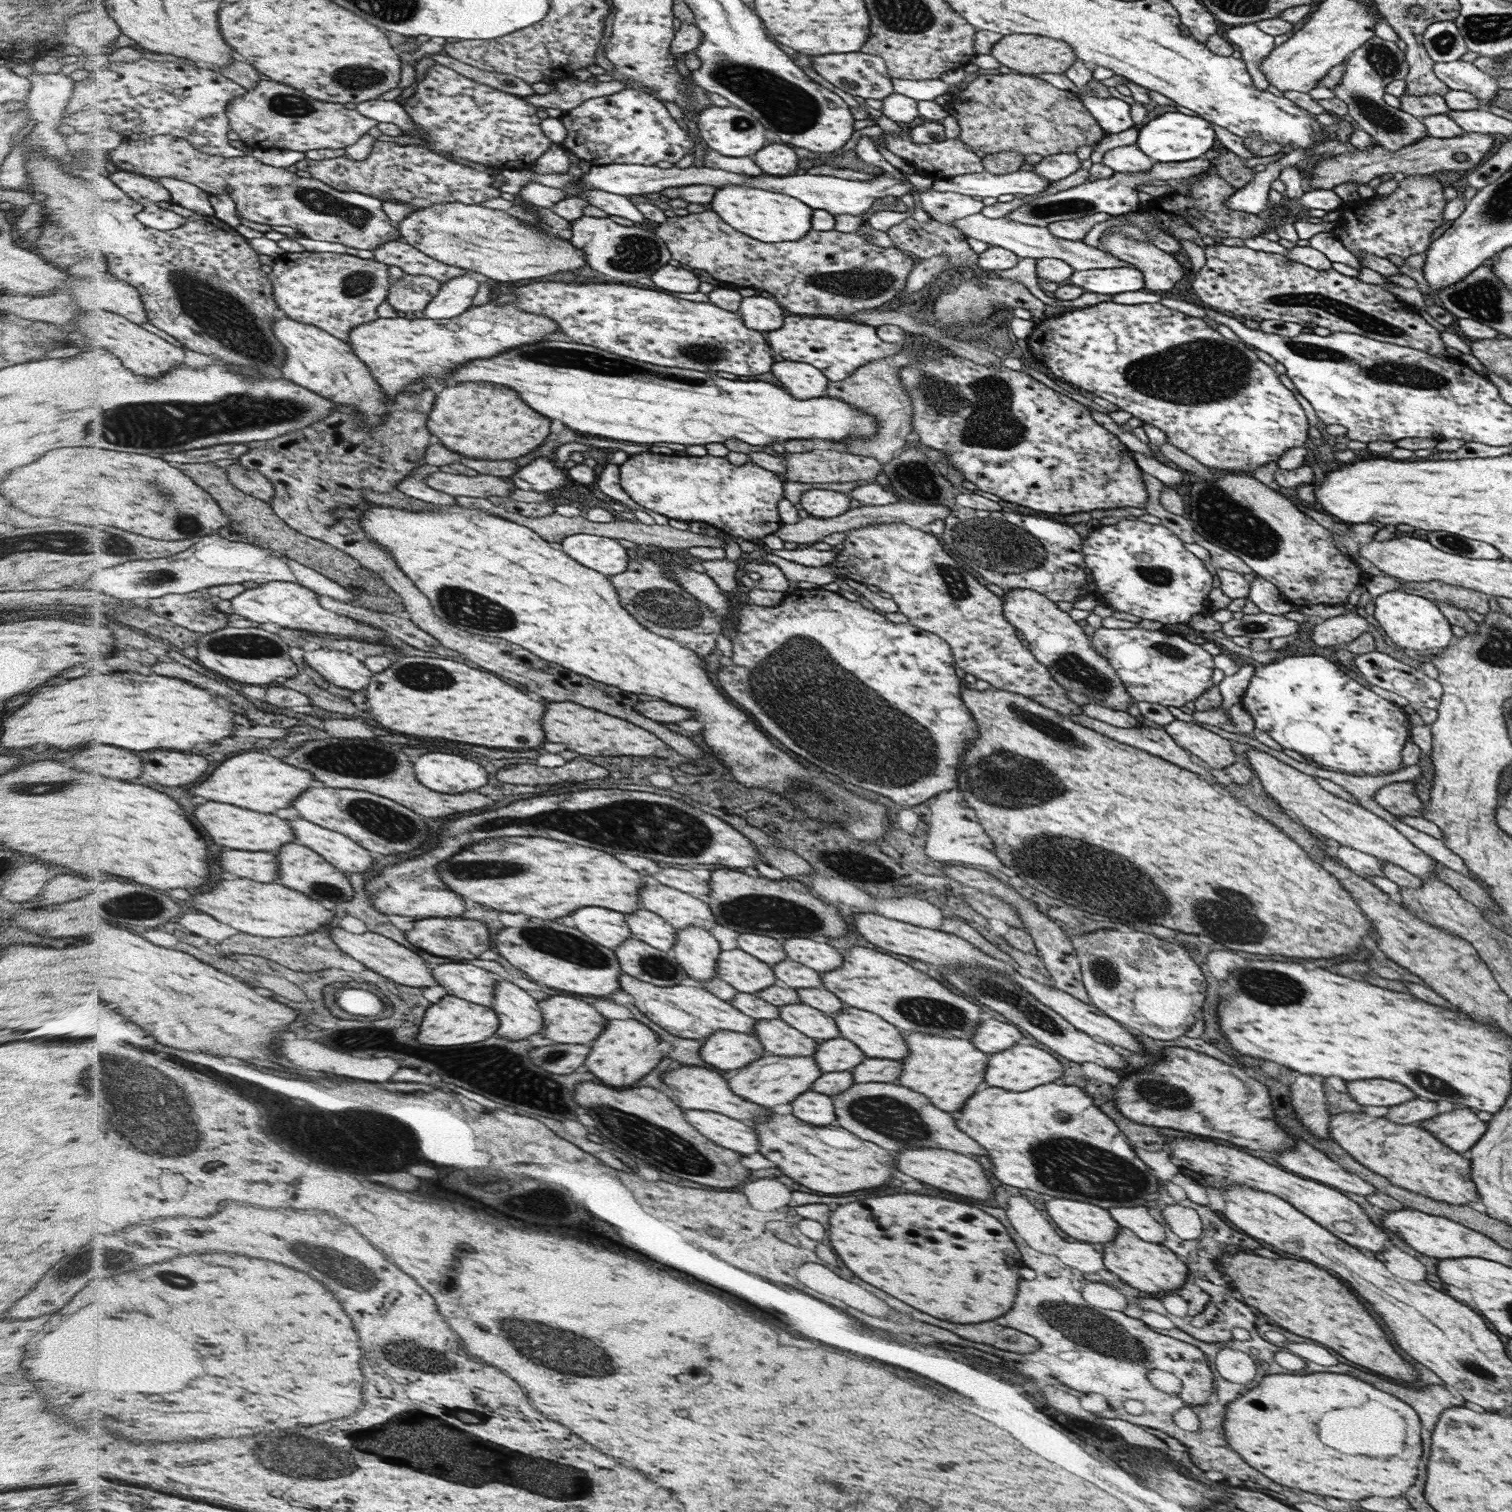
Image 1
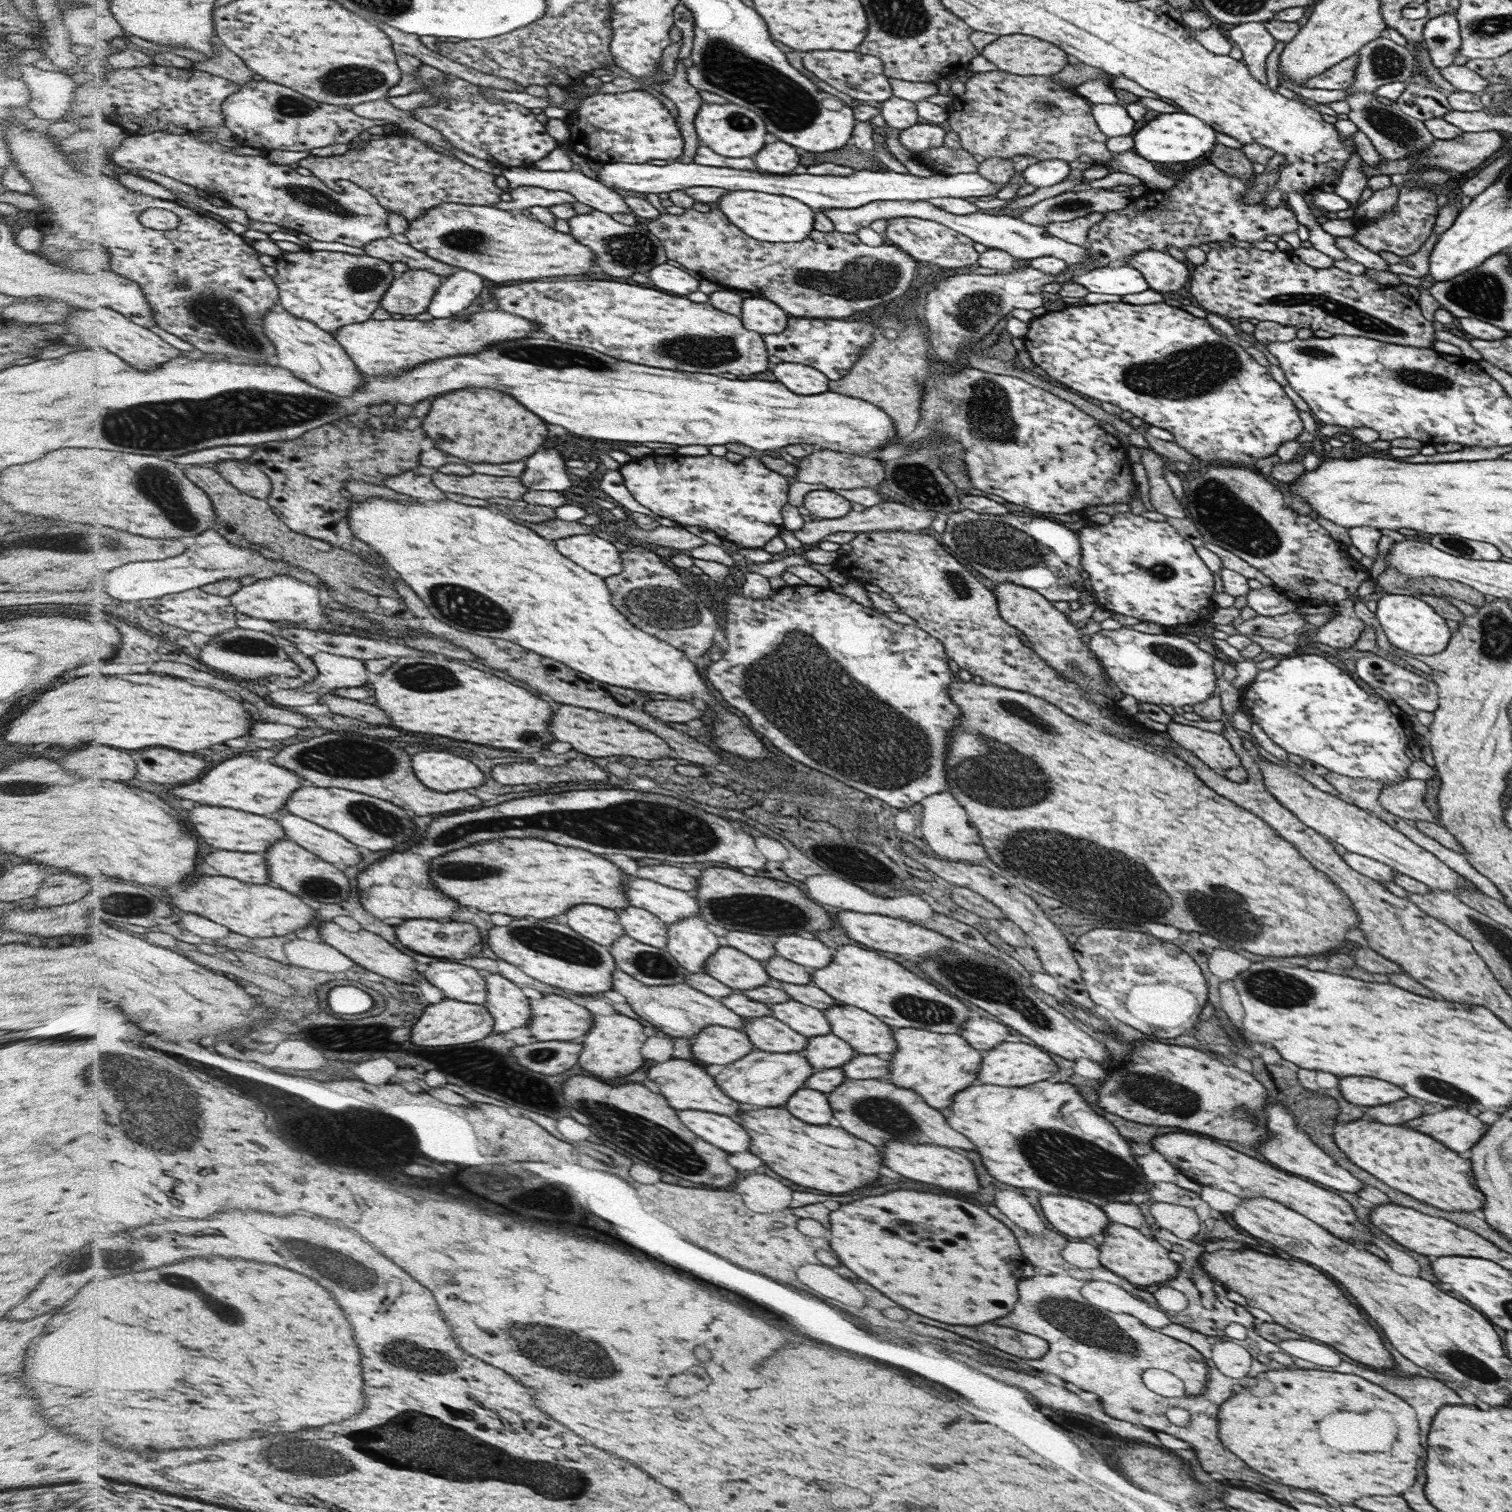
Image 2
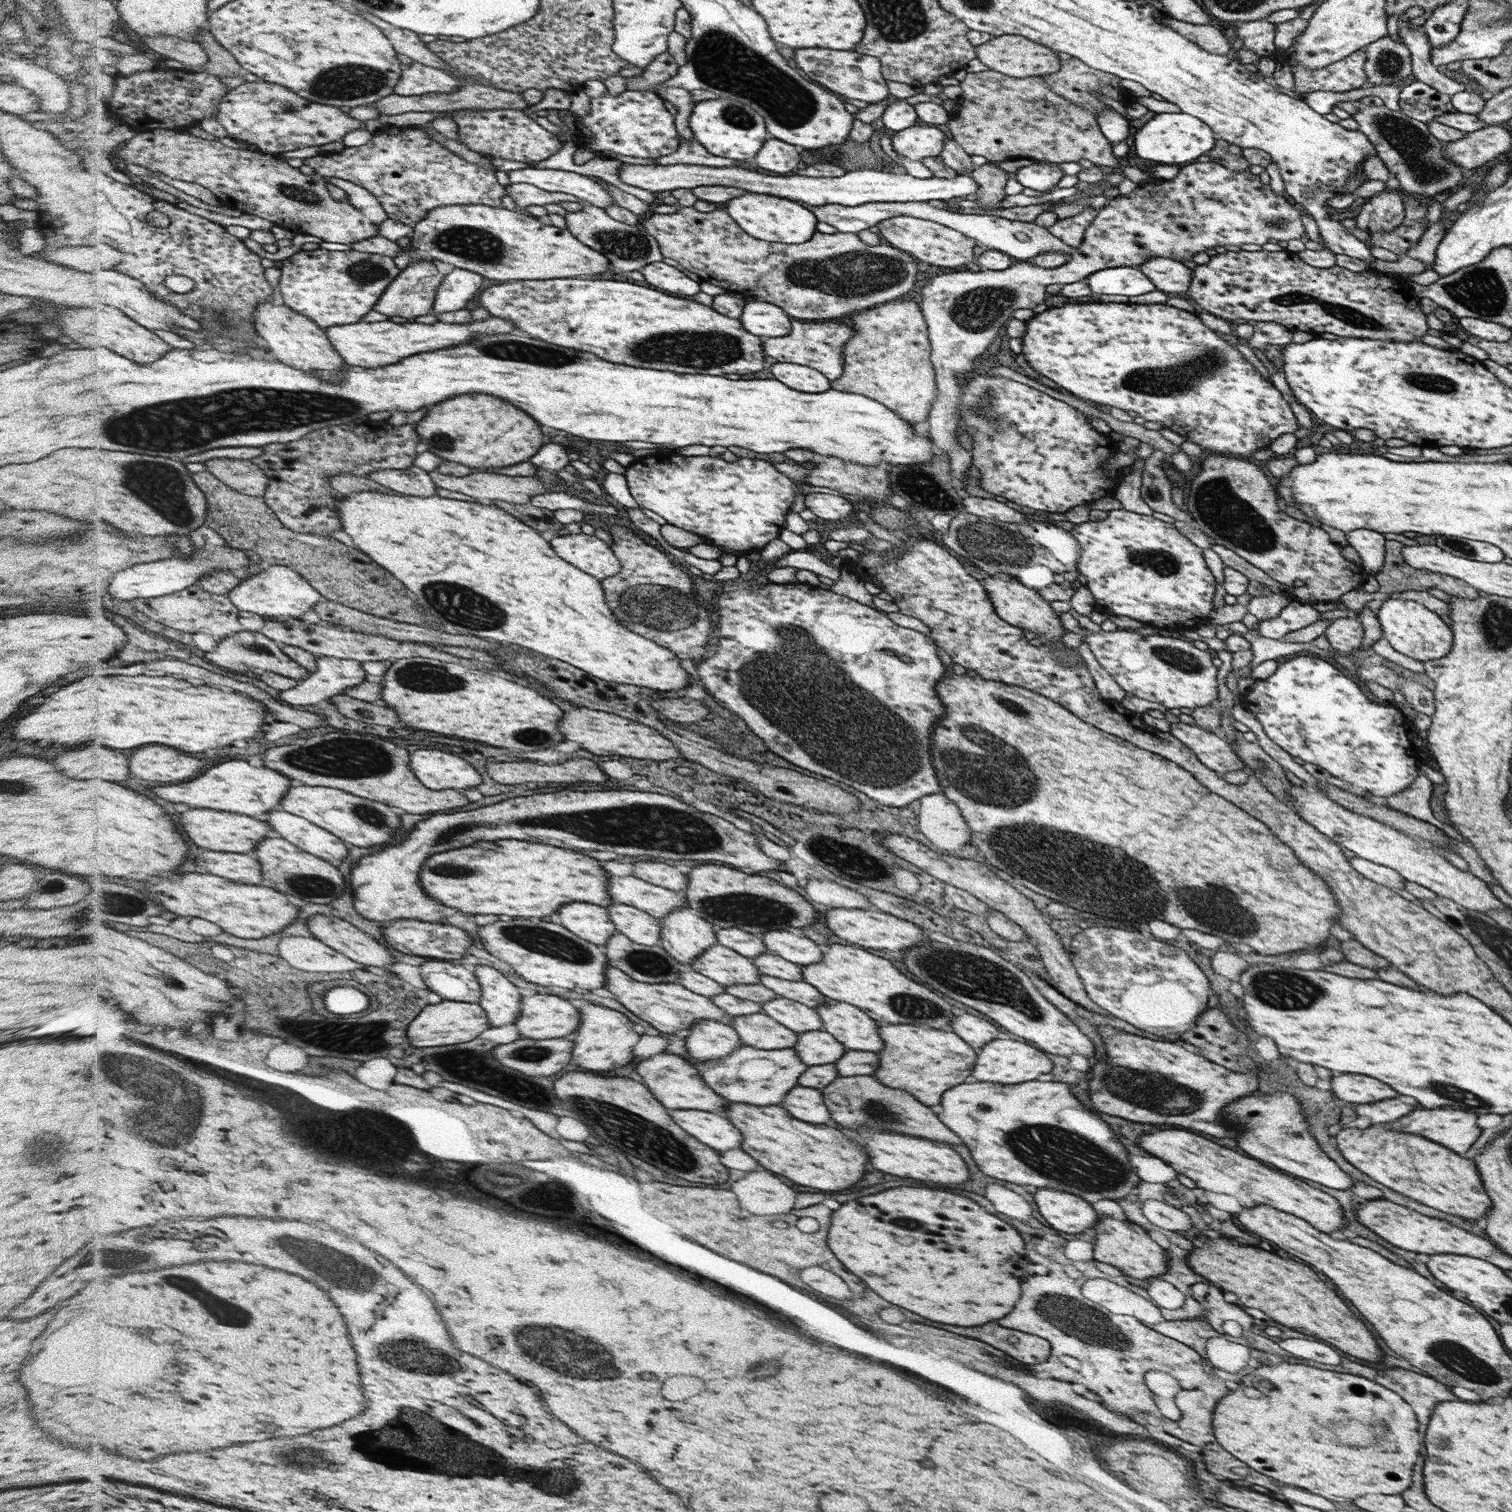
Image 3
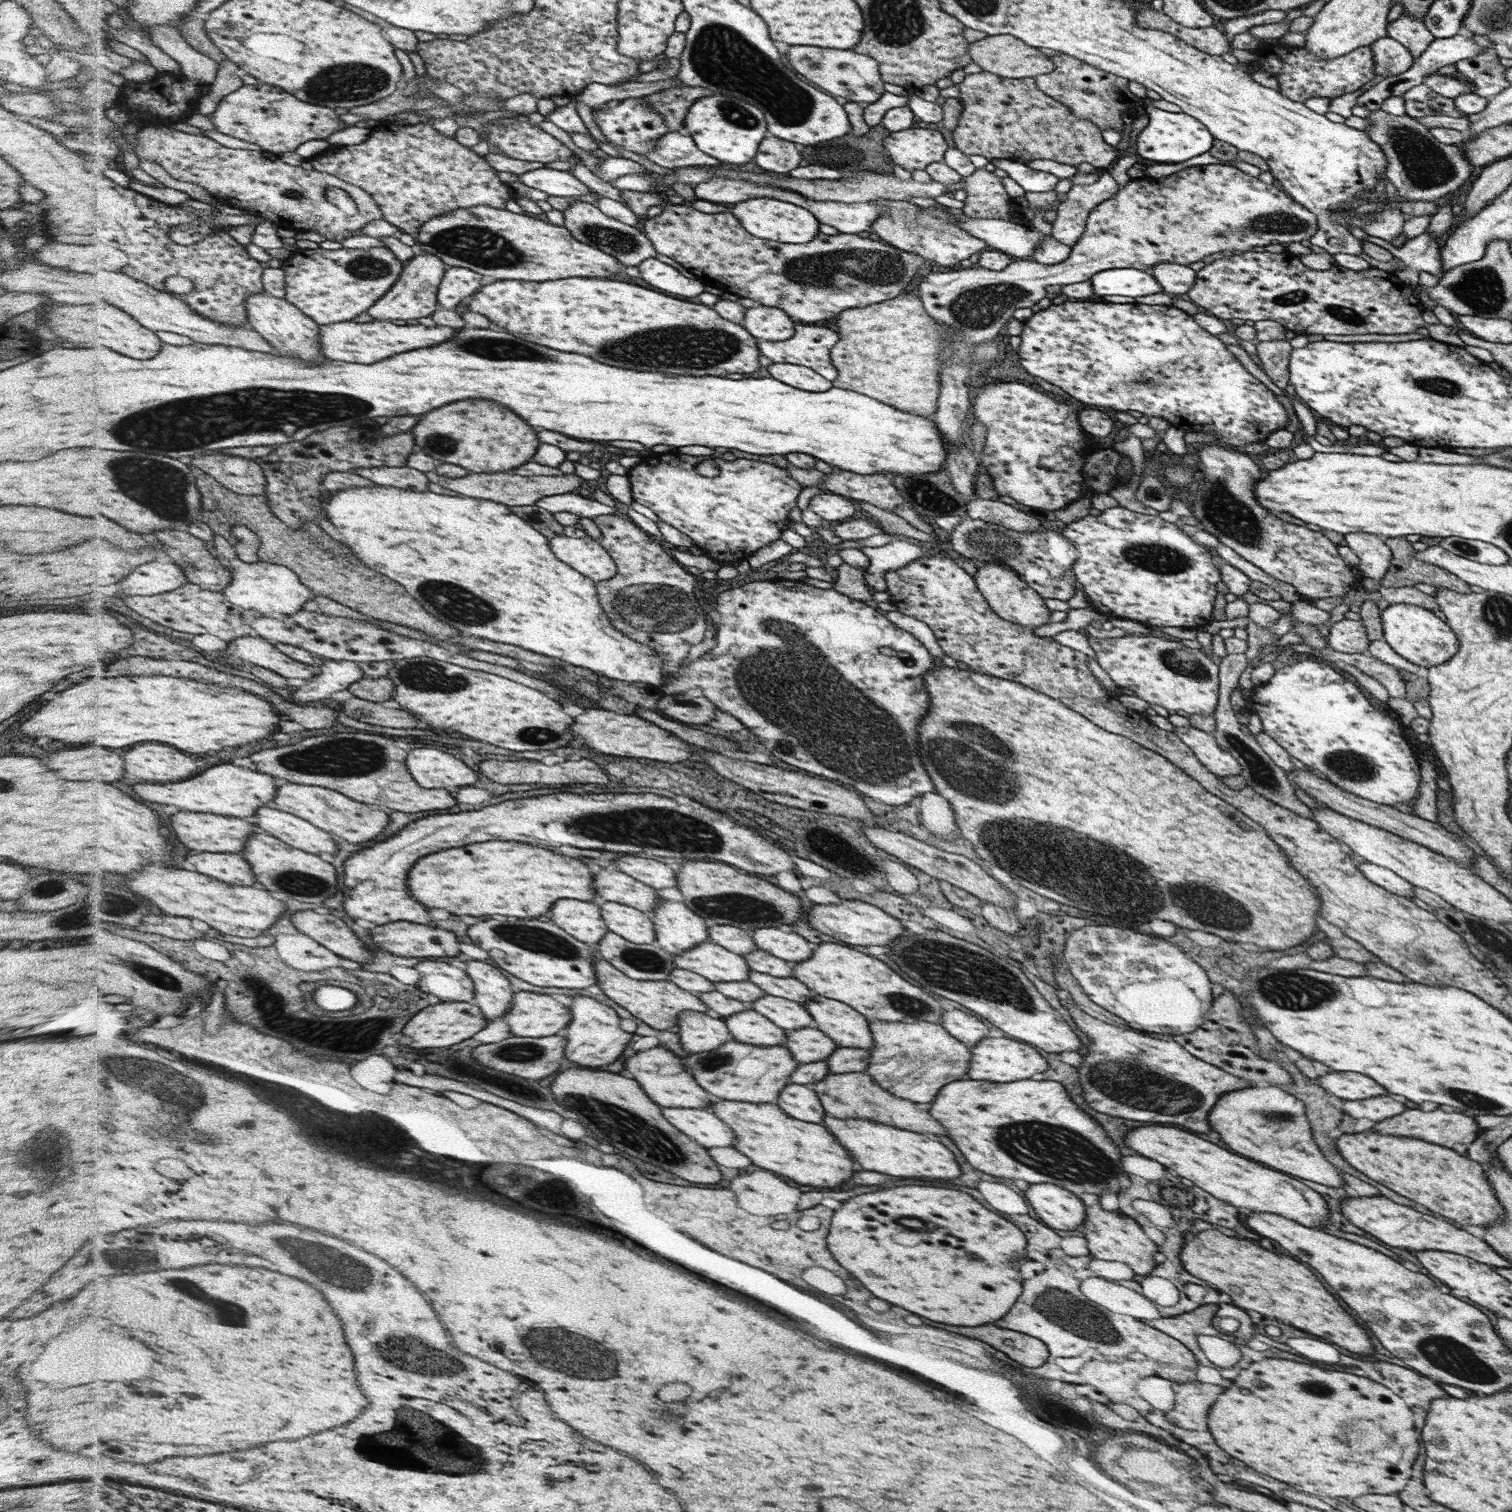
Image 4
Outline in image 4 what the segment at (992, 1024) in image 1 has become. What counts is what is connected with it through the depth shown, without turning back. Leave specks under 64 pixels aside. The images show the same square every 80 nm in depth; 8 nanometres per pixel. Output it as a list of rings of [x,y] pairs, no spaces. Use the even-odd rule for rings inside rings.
[[[950,1010],[943,1014],[941,1025],[971,1048],[989,1036],[990,1028],[984,1023],[976,1016],[966,1014],[962,1010]]]

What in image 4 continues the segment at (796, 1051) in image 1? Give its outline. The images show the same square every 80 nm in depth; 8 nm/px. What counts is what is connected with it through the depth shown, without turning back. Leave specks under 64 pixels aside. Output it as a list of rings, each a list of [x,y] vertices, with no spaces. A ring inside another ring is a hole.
[[[746,1009],[723,1018],[734,1041],[754,1046],[780,1046],[787,1042],[784,1028],[776,1026],[766,1015]]]

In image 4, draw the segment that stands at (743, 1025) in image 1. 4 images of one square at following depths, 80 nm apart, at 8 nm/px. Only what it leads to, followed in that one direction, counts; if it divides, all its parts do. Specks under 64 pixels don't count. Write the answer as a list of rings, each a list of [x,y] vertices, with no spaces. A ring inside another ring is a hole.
[[[596,955],[594,959],[595,970],[598,975],[597,985],[602,989],[602,992],[622,1008],[628,1010],[632,1016],[643,1020],[655,1030],[675,1031],[678,1015],[683,1010],[712,1013],[710,1006],[707,1006],[707,1003],[704,1003],[698,995],[684,990],[683,987],[676,986],[674,982],[633,979],[612,966],[607,959],[603,959],[600,955]]]

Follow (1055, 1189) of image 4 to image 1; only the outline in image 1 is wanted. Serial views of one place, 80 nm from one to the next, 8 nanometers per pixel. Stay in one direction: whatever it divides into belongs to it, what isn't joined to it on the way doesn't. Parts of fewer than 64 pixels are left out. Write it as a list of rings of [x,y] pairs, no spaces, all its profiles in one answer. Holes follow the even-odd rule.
[[[1053,1198],[1046,1202],[1045,1212],[1072,1239],[1097,1247],[1114,1240],[1122,1227],[1112,1218],[1109,1209],[1067,1198]]]

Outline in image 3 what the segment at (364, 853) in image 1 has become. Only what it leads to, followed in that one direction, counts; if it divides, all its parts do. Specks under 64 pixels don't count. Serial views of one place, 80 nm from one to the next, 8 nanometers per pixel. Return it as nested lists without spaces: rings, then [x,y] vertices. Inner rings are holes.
[[[276,809],[269,812],[268,822],[278,832],[278,836],[323,859],[342,861],[348,856],[351,847],[348,843],[303,816]]]

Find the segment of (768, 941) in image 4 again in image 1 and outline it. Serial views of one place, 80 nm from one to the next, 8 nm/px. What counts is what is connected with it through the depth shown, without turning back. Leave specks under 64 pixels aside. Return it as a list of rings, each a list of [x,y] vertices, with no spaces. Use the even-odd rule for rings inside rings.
[[[789,938],[782,940],[788,959],[819,973],[830,972],[844,964],[844,952],[828,943],[820,943],[809,938]]]

